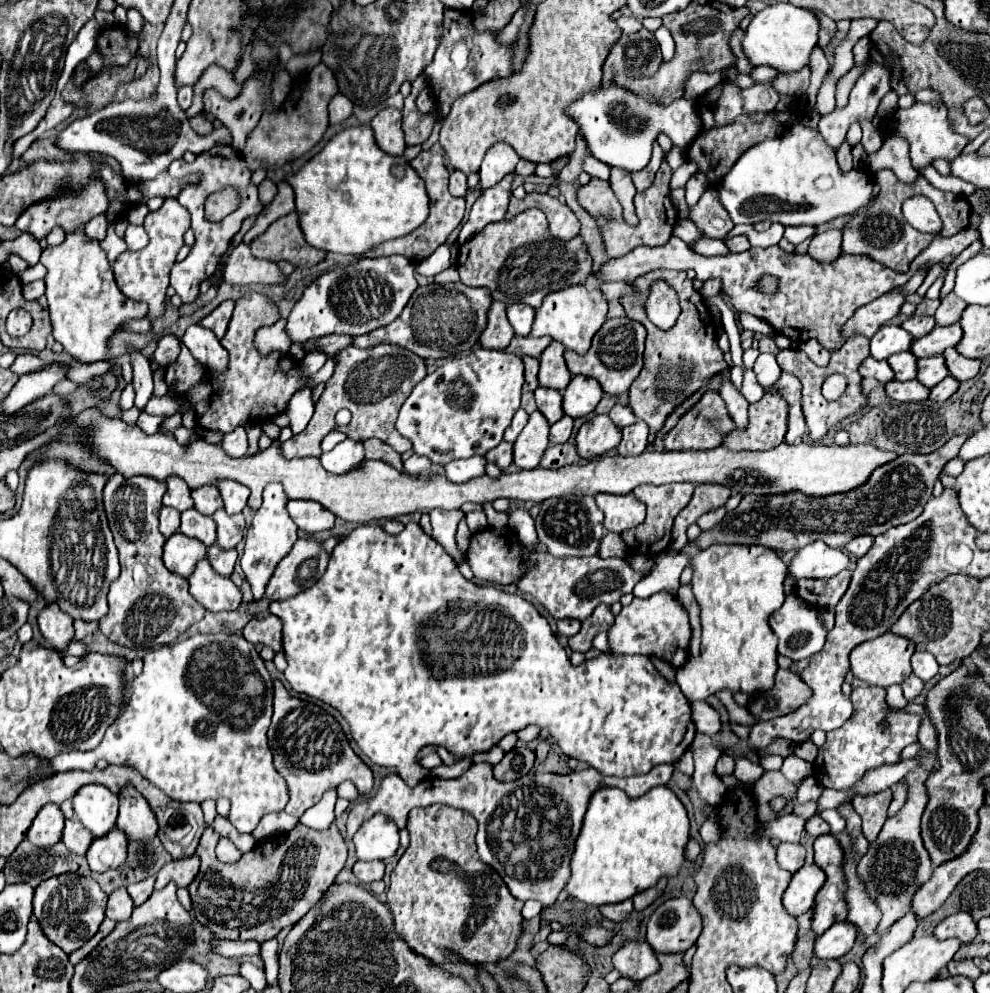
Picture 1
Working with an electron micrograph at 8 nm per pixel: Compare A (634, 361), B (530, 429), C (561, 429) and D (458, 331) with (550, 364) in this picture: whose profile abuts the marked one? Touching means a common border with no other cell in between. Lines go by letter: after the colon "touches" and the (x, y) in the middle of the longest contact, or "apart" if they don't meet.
A: touches (566, 365)
B: apart
C: apart
D: apart

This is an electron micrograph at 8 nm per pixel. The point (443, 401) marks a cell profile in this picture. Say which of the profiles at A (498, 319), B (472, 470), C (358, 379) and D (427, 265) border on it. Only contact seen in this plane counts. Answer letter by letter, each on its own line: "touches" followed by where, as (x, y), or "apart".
A: touches (496, 349)
B: touches (463, 458)
C: touches (404, 437)
D: apart

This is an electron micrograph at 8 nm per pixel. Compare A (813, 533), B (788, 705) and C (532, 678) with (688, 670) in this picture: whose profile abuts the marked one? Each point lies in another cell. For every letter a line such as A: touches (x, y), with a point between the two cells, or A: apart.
A: touches (744, 544)
B: touches (770, 689)
C: touches (682, 692)

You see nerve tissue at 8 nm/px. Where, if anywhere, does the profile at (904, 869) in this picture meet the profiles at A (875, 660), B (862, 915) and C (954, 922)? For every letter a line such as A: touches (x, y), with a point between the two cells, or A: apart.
A: apart
B: touches (868, 896)
C: apart

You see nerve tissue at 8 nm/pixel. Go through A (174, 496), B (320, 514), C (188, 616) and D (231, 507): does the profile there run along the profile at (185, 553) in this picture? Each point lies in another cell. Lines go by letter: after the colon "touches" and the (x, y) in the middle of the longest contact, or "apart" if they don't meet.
A: apart
B: apart
C: touches (165, 564)
D: apart

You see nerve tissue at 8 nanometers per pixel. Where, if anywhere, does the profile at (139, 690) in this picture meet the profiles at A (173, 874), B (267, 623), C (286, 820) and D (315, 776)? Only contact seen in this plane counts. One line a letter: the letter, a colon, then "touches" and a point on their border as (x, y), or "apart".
A: apart
B: touches (247, 640)
C: touches (265, 815)
D: touches (271, 750)

